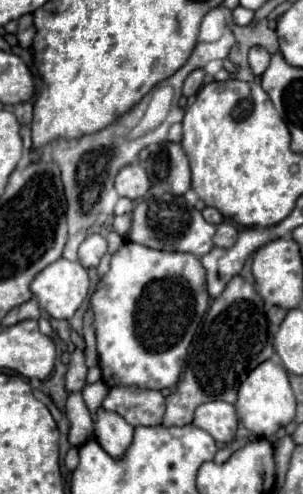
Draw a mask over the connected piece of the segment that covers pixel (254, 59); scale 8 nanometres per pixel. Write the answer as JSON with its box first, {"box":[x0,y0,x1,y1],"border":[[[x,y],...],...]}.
{"box":[249,46,271,76],"border":[[[253,46],[253,48],[249,50],[249,66],[251,66],[253,74],[261,76],[263,70],[267,70],[267,62],[269,62],[269,60],[271,60],[271,54],[269,54],[265,48]]]}

